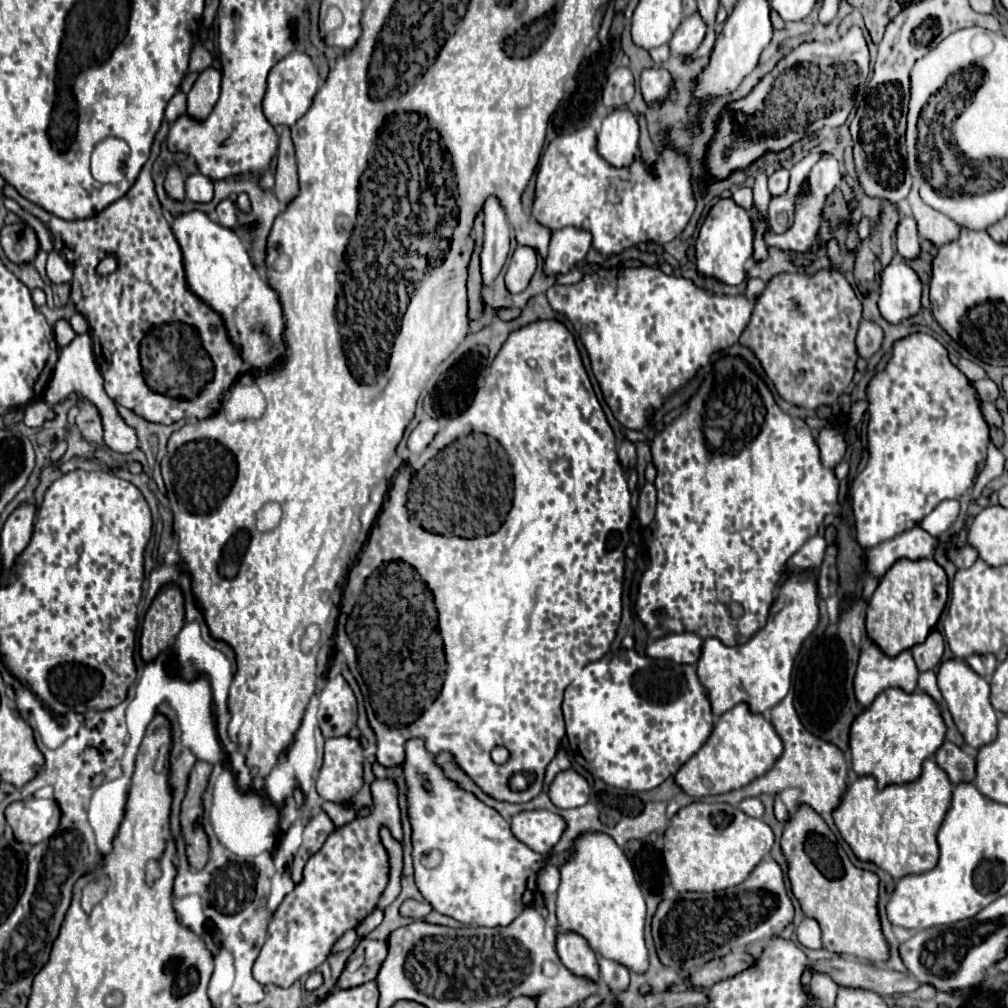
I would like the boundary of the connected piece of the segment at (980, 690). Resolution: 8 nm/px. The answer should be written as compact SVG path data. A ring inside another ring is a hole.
M948 660L940 664L938 670L938 686L942 690L942 696L948 704L948 710L954 718L956 728L960 730L964 742L970 748L982 748L996 740L996 712L990 704L990 686L988 682L978 676L972 668L968 668L962 660Z

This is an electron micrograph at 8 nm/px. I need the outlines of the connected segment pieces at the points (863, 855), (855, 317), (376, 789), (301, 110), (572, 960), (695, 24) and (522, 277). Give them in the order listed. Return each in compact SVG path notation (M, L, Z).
M928 758L924 762L922 774L916 782L910 784L890 784L884 790L876 788L876 780L872 776L862 776L858 778L852 786L848 786L842 804L838 810L834 810L834 822L842 834L842 838L848 842L852 852L856 854L858 860L862 862L872 862L884 872L888 872L892 878L900 880L910 874L922 874L932 870L938 864L940 858L940 848L936 834L940 830L940 824L944 820L944 814L950 806L952 800L952 784L948 776L938 768L938 764Z
M838 268L820 270L812 276L806 274L778 274L768 284L766 290L756 300L756 310L752 312L752 320L740 342L750 346L762 362L766 376L774 382L778 394L802 408L818 408L822 404L836 404L840 394L852 382L856 372L856 332L862 320L862 302L858 300L856 292L852 290L850 282Z
M384 778L384 780L374 780L370 784L372 792L372 810L366 818L356 818L350 824L344 824L336 828L324 846L306 862L304 866L304 876L302 882L296 884L296 888L282 900L278 910L274 912L268 934L270 938L262 946L262 952L254 964L254 978L266 986L266 984L276 984L280 988L290 988L296 980L302 976L314 972L330 954L332 944L348 930L356 928L378 904L378 898L384 894L388 880L390 880L390 862L388 862L388 852L380 842L380 826L386 824L392 832L392 836L402 842L404 832L402 832L402 822L400 822L400 806L398 806L398 786L394 778Z
M302 50L290 52L286 58L282 58L268 76L268 90L262 102L264 116L272 126L294 126L296 120L300 120L312 106L312 100L320 88L320 76L316 66L312 64L310 56Z
M560 932L556 936L556 950L562 960L562 964L576 976L600 982L600 968L598 958L588 950L588 942L580 938L578 934L564 934Z
M696 12L696 14L684 18L684 22L680 24L680 30L676 30L676 34L672 36L670 50L672 50L672 54L676 52L680 56L690 56L698 50L704 36L706 36L706 22Z
M518 246L506 272L506 288L510 290L510 294L526 290L532 274L536 272L536 266L538 266L536 252L528 246Z

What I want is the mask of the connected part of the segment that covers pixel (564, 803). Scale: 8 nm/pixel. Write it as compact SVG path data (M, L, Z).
M566 770L554 778L548 794L558 808L578 808L590 798L590 784L576 770Z

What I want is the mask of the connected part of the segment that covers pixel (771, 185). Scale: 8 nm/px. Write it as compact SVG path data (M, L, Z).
M778 170L768 178L768 190L772 196L782 196L788 190L788 172Z

